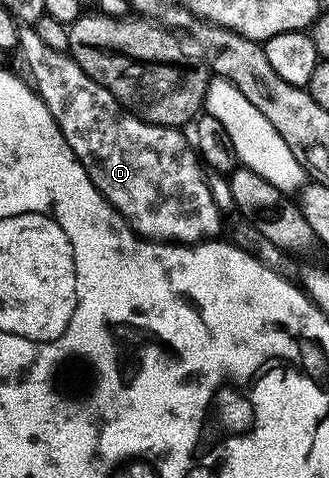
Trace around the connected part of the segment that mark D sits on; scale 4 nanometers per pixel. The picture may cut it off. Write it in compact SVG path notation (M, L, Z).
M24 26L20 31L19 53L24 53L24 62L32 73L31 85L50 108L50 116L58 124L66 144L78 156L86 168L90 180L102 192L109 204L128 221L128 225L145 240L195 244L217 237L222 213L215 206L214 196L208 186L205 167L194 149L193 143L179 129L171 126L155 126L129 114L119 100L102 84L98 84L72 59L71 54L54 52L38 36L35 26Z

